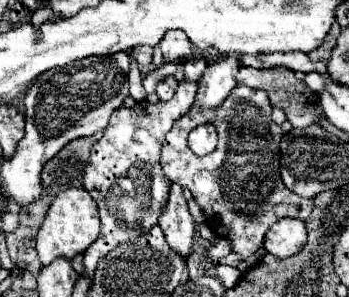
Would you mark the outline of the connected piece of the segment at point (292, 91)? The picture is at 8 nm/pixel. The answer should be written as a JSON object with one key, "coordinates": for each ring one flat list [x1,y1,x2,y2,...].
{"coordinates":[[242,67,242,71,238,73,236,81,240,85,248,85,248,87,256,87,256,89,264,89,272,101,272,107,280,107,284,109,288,121,292,123,292,127,308,127,312,123,318,123,318,113,322,113,322,107,320,107,320,95,312,93,308,89,308,85,300,79,296,79,294,71,290,69,264,69,264,71,258,71,258,69,250,69,250,67]]}

